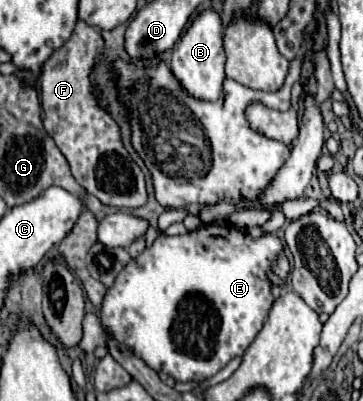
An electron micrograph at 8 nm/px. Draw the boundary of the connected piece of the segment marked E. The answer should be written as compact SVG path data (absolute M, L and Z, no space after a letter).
M202 225L198 231L190 231L190 233L178 235L178 237L160 235L150 249L144 249L144 253L140 253L136 259L132 259L122 269L122 273L116 277L116 283L106 291L106 297L104 297L104 303L102 303L102 309L100 309L100 321L114 335L116 341L120 341L128 349L132 349L154 371L164 371L170 377L174 377L176 381L204 381L204 379L210 379L222 367L226 367L226 363L230 359L242 355L248 349L248 345L254 341L254 337L260 333L260 329L262 329L262 325L268 317L268 311L274 303L274 297L272 297L272 291L270 291L270 279L268 279L270 263L278 257L280 251L282 251L282 243L272 233L264 233L260 239L252 239L246 231L234 229L230 225Z

